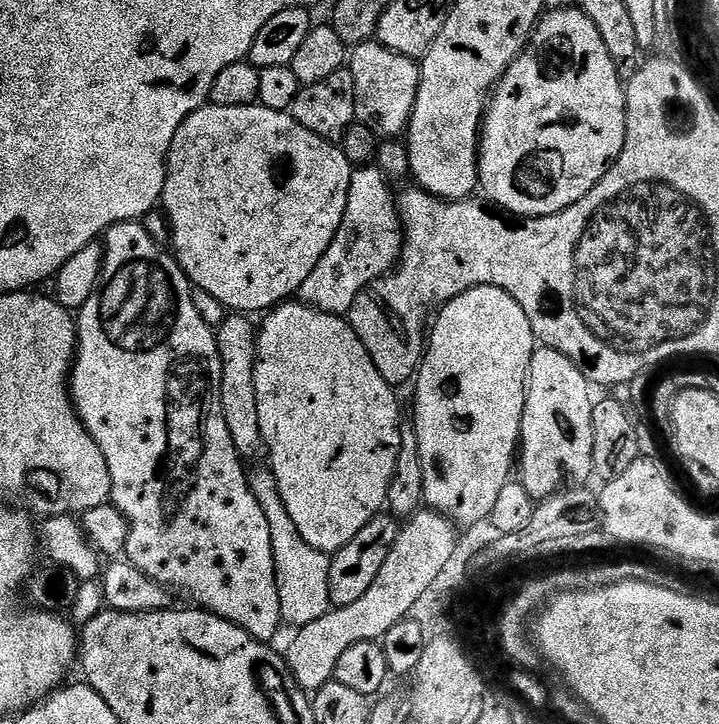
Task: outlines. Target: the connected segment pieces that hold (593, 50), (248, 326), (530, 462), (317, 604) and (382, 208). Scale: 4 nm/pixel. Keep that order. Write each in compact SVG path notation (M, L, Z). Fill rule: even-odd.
M576 7L566 10L545 11L533 31L532 38L524 51L506 70L506 74L496 84L491 93L484 122L480 129L480 182L479 187L484 188L483 195L495 207L514 216L553 216L578 202L578 198L586 198L594 186L606 174L606 170L622 154L622 146L626 142L626 102L624 101L625 85L620 79L615 62L610 58L610 50L606 50L606 42L602 42L602 34L594 27L594 22L586 18Z
M244 314L229 315L224 325L216 328L218 354L222 360L222 382L220 383L220 401L222 415L226 418L226 427L230 430L230 438L234 438L234 446L240 451L241 457L249 458L256 451L261 451L260 427L258 426L258 394L254 390L254 370L256 369L256 338L257 325L251 324L249 317Z
M537 347L528 371L528 393L520 427L518 449L518 480L524 489L539 502L553 496L565 487L564 472L573 476L573 481L584 482L593 475L594 426L590 385L582 370L558 354L558 350Z
M261 466L249 475L248 484L252 488L254 498L262 506L262 514L266 514L266 523L270 525L270 546L274 550L274 570L278 582L278 602L280 618L285 625L293 624L299 630L310 626L310 622L318 622L322 614L333 607L330 598L330 566L329 553L318 550L298 534L298 526L286 514L286 506L278 494L278 482L267 467Z
M360 166L353 171L342 226L338 226L338 234L334 234L334 242L330 242L330 250L326 250L326 254L322 254L322 258L318 262L318 266L314 266L310 278L306 278L306 282L302 282L298 293L299 303L309 304L312 308L330 313L331 316L347 317L349 310L354 306L354 298L358 298L358 294L364 291L369 284L392 271L394 265L399 261L404 247L404 233L397 197L394 192L392 196L388 187L390 187L390 181L379 167Z

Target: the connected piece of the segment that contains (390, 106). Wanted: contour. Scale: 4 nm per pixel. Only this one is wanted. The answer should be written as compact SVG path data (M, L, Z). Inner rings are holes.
M370 39L351 49L350 67L354 74L356 123L366 125L378 138L403 137L418 94L420 64Z

